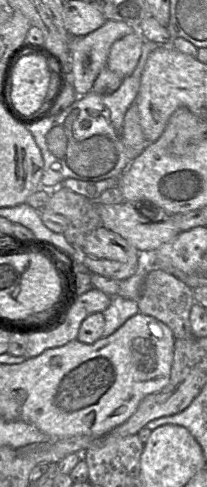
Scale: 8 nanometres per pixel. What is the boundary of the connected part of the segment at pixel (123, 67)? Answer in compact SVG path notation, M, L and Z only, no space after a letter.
M138 30L115 41L108 56L108 69L123 79L129 77L139 62L144 41Z

